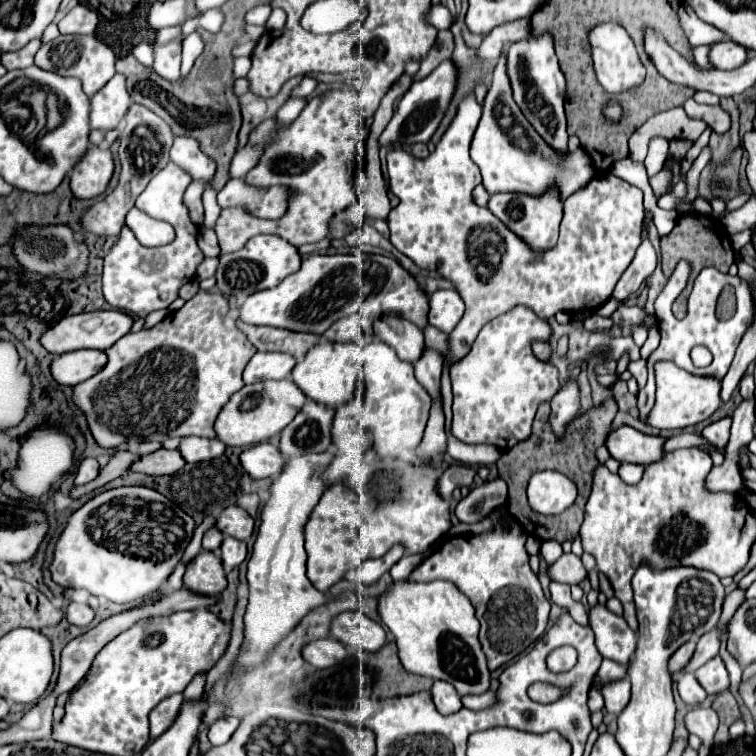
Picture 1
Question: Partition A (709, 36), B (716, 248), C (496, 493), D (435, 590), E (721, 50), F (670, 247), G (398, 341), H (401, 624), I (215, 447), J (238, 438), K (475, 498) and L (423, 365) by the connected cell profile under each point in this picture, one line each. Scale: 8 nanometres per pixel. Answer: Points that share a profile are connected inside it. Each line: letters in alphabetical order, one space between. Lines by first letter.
A
B F
C K
D H
E
G
I
J
L

